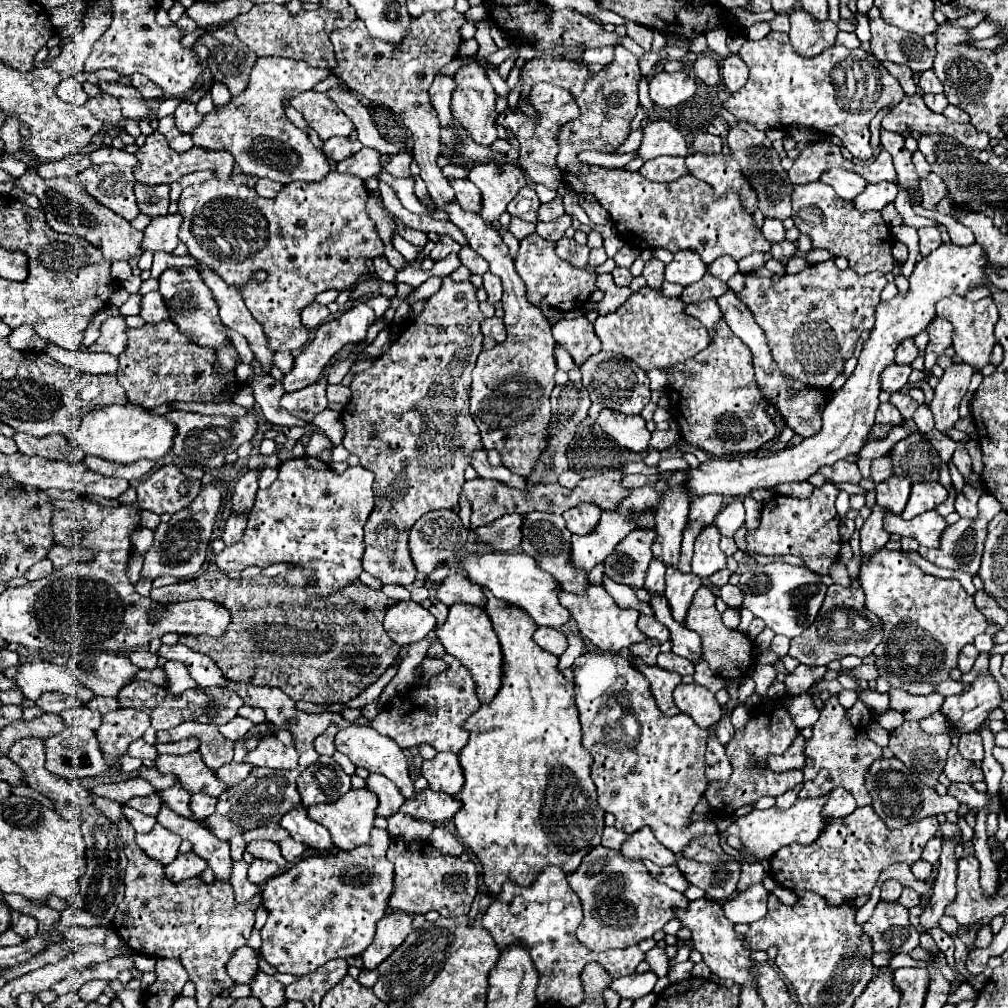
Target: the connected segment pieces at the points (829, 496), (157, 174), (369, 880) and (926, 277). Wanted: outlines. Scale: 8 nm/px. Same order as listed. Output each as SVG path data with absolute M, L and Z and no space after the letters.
M832 483L814 489L808 499L796 499L784 495L774 497L762 507L760 527L746 535L748 549L758 555L772 555L772 557L796 555L814 573L828 575L828 567L838 559L842 547L838 535L840 519L834 507L836 497L838 497L838 487Z
M154 131L152 135L146 137L146 143L136 151L136 157L138 157L138 165L134 167L134 177L140 183L148 183L148 185L162 185L162 183L170 185L192 171L204 171L204 169L216 171L218 179L228 179L232 175L232 167L234 167L232 155L224 153L224 151L204 151L200 147L192 147L186 153L176 153L168 147L164 135L158 131Z
M372 829L370 841L352 851L328 851L306 857L288 871L266 881L262 889L262 905L268 911L268 921L262 927L262 955L278 969L278 973L308 975L330 959L348 959L360 955L374 939L376 923L386 915L390 891L394 887L394 867L386 859L390 835L382 829Z
M978 243L968 245L968 247L960 247L960 245L942 245L936 251L932 251L928 257L924 257L922 261L916 263L912 275L910 275L910 289L908 293L898 293L894 299L890 301L882 301L876 307L876 323L874 329L870 331L868 341L864 343L864 349L858 357L858 365L854 369L854 373L848 377L848 381L844 383L844 387L838 393L832 393L830 401L826 403L824 409L824 425L822 429L804 439L800 445L796 447L788 447L776 455L770 457L740 457L740 459L710 459L706 463L702 463L698 469L688 469L688 495L696 497L696 495L706 495L706 493L718 493L724 497L746 497L754 487L776 487L780 483L788 483L788 481L806 481L810 475L814 475L820 467L824 465L832 465L838 459L844 459L846 455L858 453L864 445L864 439L868 435L868 431L874 425L876 419L876 411L878 411L878 393L880 393L880 373L894 363L894 351L896 347L910 337L916 337L918 333L922 333L926 329L926 325L936 317L934 307L940 299L950 297L952 293L956 295L966 295L970 289L976 287L986 287L986 283L982 283L982 275L986 275L986 253L982 251L982 247L978 247Z

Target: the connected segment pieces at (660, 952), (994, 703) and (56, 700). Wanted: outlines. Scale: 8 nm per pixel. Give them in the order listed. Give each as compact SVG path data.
M652 947L648 953L646 953L646 961L650 965L650 971L654 971L658 977L666 977L668 973L668 967L670 967L670 959L666 955L666 951L662 947Z
M980 673L972 683L968 691L962 691L960 695L946 697L942 705L942 713L948 717L952 725L952 735L956 731L970 733L974 731L992 709L1000 707L1000 687L992 675Z
M46 693L38 699L38 707L46 713L56 713L60 715L64 709L70 707L80 707L82 703L78 703L78 699L74 699L72 695L58 695L58 693Z

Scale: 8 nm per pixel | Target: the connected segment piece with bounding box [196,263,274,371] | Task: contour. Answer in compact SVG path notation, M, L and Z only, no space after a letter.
M198 263L196 269L202 275L202 279L208 283L208 287L210 287L210 291L212 291L216 303L218 303L220 321L226 327L242 333L248 339L254 357L260 361L260 365L266 371L270 371L270 367L272 367L272 355L274 353L268 349L266 335L264 335L262 327L254 321L254 317L250 315L250 311L246 309L242 295L234 287L226 285L222 281L222 277L214 275L214 271L210 271L210 267L206 267L204 263Z

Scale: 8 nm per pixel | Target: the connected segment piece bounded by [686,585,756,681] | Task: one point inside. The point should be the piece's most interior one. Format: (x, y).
(729, 654)

